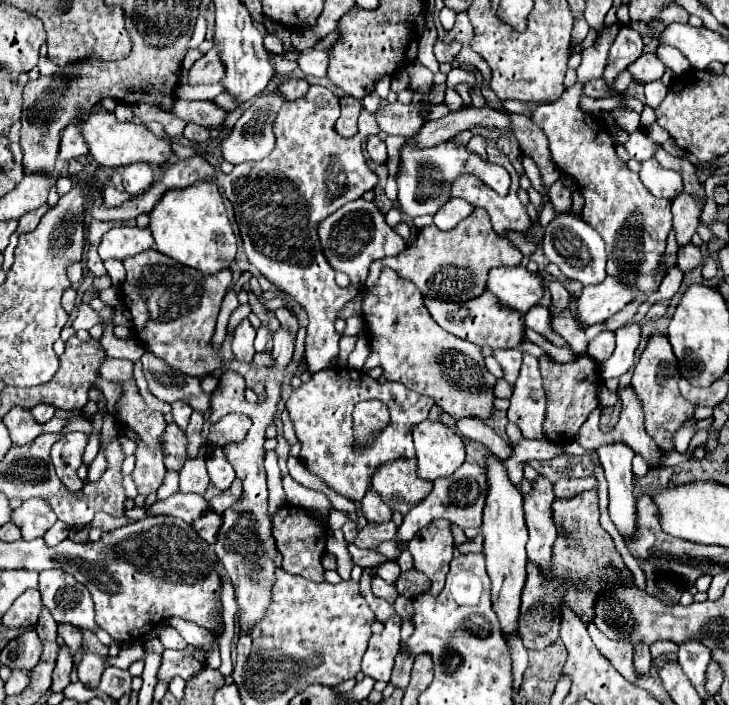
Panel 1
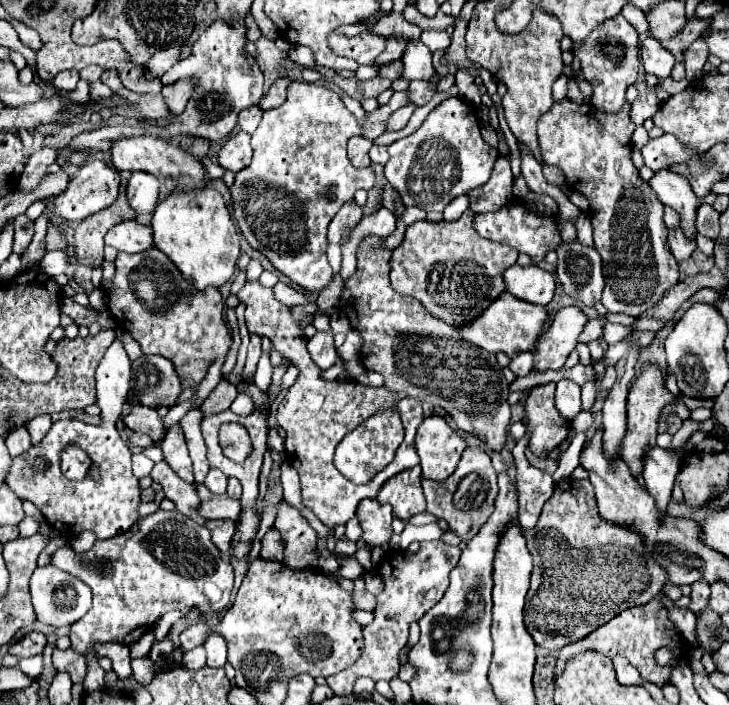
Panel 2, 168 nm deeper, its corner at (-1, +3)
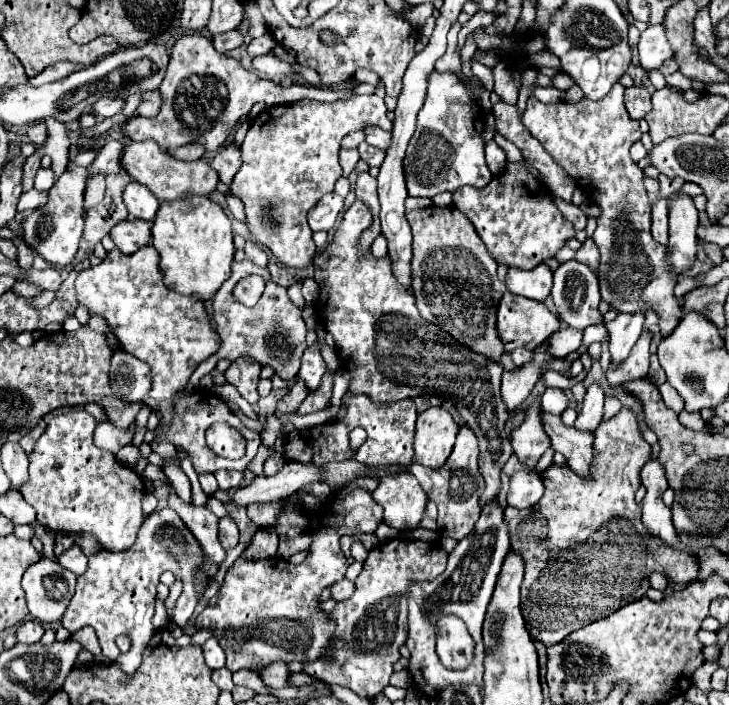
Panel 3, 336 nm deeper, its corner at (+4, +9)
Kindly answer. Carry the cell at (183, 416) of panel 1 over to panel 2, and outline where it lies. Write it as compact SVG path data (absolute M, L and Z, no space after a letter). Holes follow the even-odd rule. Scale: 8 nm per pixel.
M175 424L167 430L161 450L163 450L163 460L177 472L177 476L191 484L193 470L191 470L191 458L189 458L189 450L187 450L187 442L185 442L181 424Z

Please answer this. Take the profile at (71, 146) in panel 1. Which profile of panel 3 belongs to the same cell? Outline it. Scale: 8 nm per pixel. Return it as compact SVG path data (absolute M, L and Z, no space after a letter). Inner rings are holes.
M184 34L172 48L172 58L168 64L168 72L164 76L164 82L160 84L160 96L162 96L162 108L156 116L152 118L130 118L124 124L124 134L130 136L136 142L142 140L154 140L158 142L158 146L162 150L174 150L186 144L202 144L208 152L218 150L226 138L230 136L230 132L236 128L236 124L248 116L250 108L256 102L264 102L266 106L284 106L290 102L298 102L302 98L308 98L310 88L304 86L296 86L292 84L290 88L280 88L278 84L270 82L270 80L260 80L256 74L252 74L250 70L244 70L242 64L230 56L224 56L220 52L214 50L212 42L202 36L202 34Z

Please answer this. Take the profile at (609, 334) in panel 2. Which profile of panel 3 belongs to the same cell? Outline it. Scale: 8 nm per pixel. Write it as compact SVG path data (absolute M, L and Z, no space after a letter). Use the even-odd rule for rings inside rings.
M681 277L679 278L675 288L674 294L677 299L681 299L684 294L690 292L693 289L696 289L699 286L696 278L693 277Z

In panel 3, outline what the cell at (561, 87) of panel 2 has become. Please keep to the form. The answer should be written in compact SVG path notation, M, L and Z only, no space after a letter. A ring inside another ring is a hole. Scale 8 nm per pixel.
M548 86L548 88L536 88L536 90L532 92L532 96L534 96L536 100L540 100L542 104L556 104L556 102L562 102L562 100L564 100L564 92L556 90L556 88L552 88L552 86Z

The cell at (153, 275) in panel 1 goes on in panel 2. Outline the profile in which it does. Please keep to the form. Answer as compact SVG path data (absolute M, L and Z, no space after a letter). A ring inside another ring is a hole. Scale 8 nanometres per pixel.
M149 248L145 252L139 254L125 254L119 252L117 260L115 260L115 276L113 276L113 288L107 294L109 302L107 308L111 310L117 326L125 328L139 344L143 354L159 354L165 356L167 360L173 362L183 388L187 386L197 386L209 366L217 360L227 356L229 346L231 346L231 330L225 324L223 318L223 298L219 288L207 288L207 290L195 290L195 286L191 286L191 282L187 282L179 270L175 268L175 264L159 250L159 248Z

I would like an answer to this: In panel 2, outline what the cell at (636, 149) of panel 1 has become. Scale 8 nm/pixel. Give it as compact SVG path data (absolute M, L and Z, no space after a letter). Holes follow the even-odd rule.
M663 134L659 138L651 138L641 148L645 166L649 166L653 172L661 168L669 168L673 162L689 162L691 158L703 158L703 154L697 154L683 146L673 134Z

